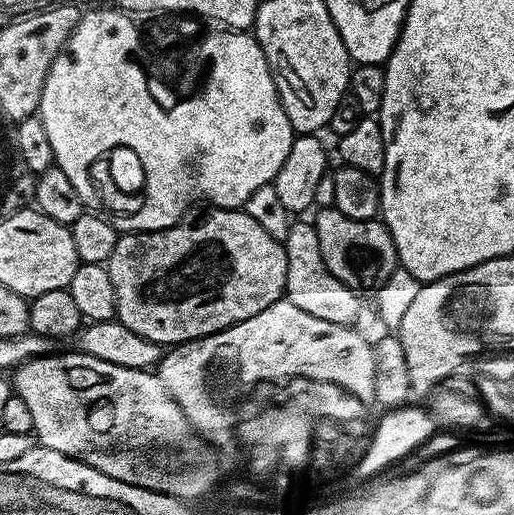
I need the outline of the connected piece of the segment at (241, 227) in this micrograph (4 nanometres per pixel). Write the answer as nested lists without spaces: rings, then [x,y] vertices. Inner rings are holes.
[[[218,207],[208,209],[208,212],[196,210],[200,209],[189,210],[180,216],[180,220],[174,226],[161,231],[137,231],[121,234],[120,240],[114,245],[114,253],[110,253],[106,266],[110,273],[110,281],[114,281],[116,319],[122,325],[126,325],[126,329],[134,329],[134,333],[138,333],[138,337],[146,337],[161,345],[175,345],[191,339],[201,339],[207,335],[218,333],[230,325],[246,321],[246,317],[254,317],[254,313],[262,313],[262,309],[266,309],[271,303],[277,303],[284,295],[288,258],[281,240],[270,237],[270,233],[266,233],[266,229],[262,229],[262,225],[258,225],[258,221],[254,221],[254,217],[250,217],[242,209]]]

